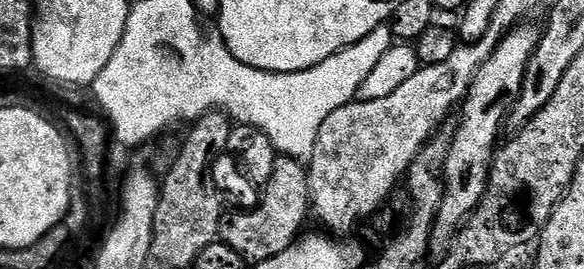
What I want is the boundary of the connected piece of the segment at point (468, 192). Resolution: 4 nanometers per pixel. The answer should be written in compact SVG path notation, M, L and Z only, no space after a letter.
M520 25L514 27L500 41L497 49L493 49L493 53L485 61L485 65L481 65L481 69L477 69L477 77L473 77L473 81L467 90L467 96L463 98L461 104L463 116L459 119L459 128L454 128L451 144L449 145L449 157L445 159L443 196L441 197L441 205L435 214L435 228L431 230L430 246L432 248L450 248L455 234L466 223L467 217L475 212L477 205L481 201L481 197L485 193L487 182L491 176L491 162L495 160L496 150L501 143L499 134L505 131L505 120L510 115L511 109L517 101L517 97L521 91L521 81L525 81L525 65L529 65L529 57L534 53L539 44L540 28L538 26L536 28L527 26Z

